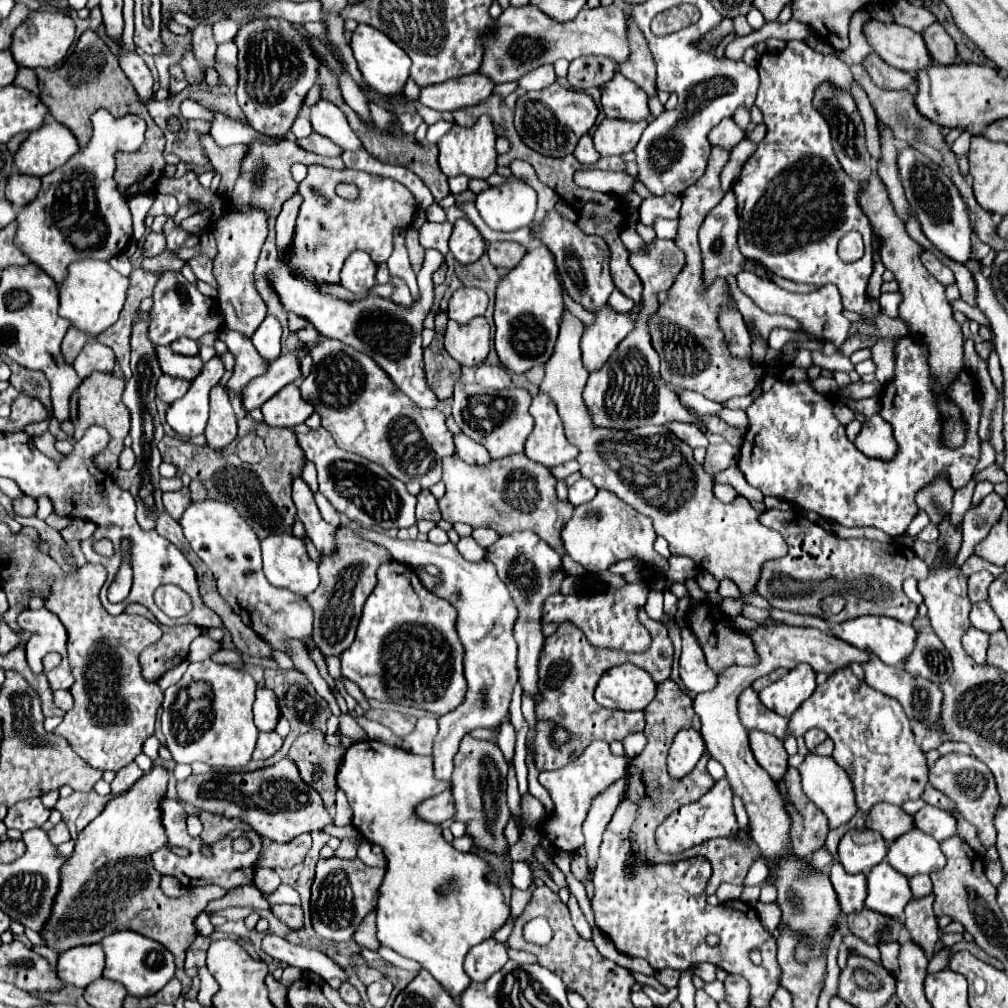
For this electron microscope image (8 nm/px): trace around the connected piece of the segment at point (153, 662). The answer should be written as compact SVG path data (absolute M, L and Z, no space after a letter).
M180 625L180 627L162 627L162 641L140 653L140 667L146 681L158 681L160 675L188 657L190 643L202 633L198 627Z

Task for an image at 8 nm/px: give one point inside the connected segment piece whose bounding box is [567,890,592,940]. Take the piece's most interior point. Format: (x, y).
(581, 925)

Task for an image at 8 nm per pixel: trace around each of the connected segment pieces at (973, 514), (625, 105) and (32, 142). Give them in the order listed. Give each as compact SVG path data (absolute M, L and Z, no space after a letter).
M990 493L978 507L968 509L968 513L964 515L964 523L962 523L962 547L958 551L958 555L954 557L950 565L960 567L972 553L974 547L988 535L992 523L996 523L996 519L1000 519L1002 511L1004 511L1004 499L996 493Z
M616 73L602 87L600 103L606 117L612 119L628 119L628 121L650 119L648 97L640 87L636 87L636 83L626 79L622 73Z
M50 119L46 125L32 131L20 145L14 155L14 165L24 175L44 177L64 165L78 149L74 133L66 125Z

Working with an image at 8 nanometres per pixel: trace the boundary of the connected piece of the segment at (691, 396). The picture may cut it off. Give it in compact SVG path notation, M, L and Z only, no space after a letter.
M682 390L678 393L678 396L683 407L692 409L702 415L704 415L705 412L716 414L724 408L722 404L710 401L694 391Z

